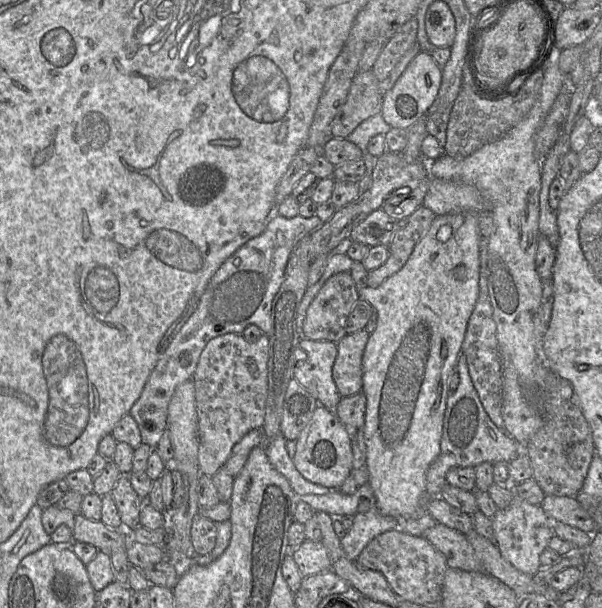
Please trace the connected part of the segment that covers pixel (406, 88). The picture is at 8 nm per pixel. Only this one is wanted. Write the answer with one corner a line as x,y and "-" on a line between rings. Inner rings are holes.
420,51
408,64
394,86
384,94
380,114
391,128
408,129
424,117
437,97
442,80
442,68
430,52

